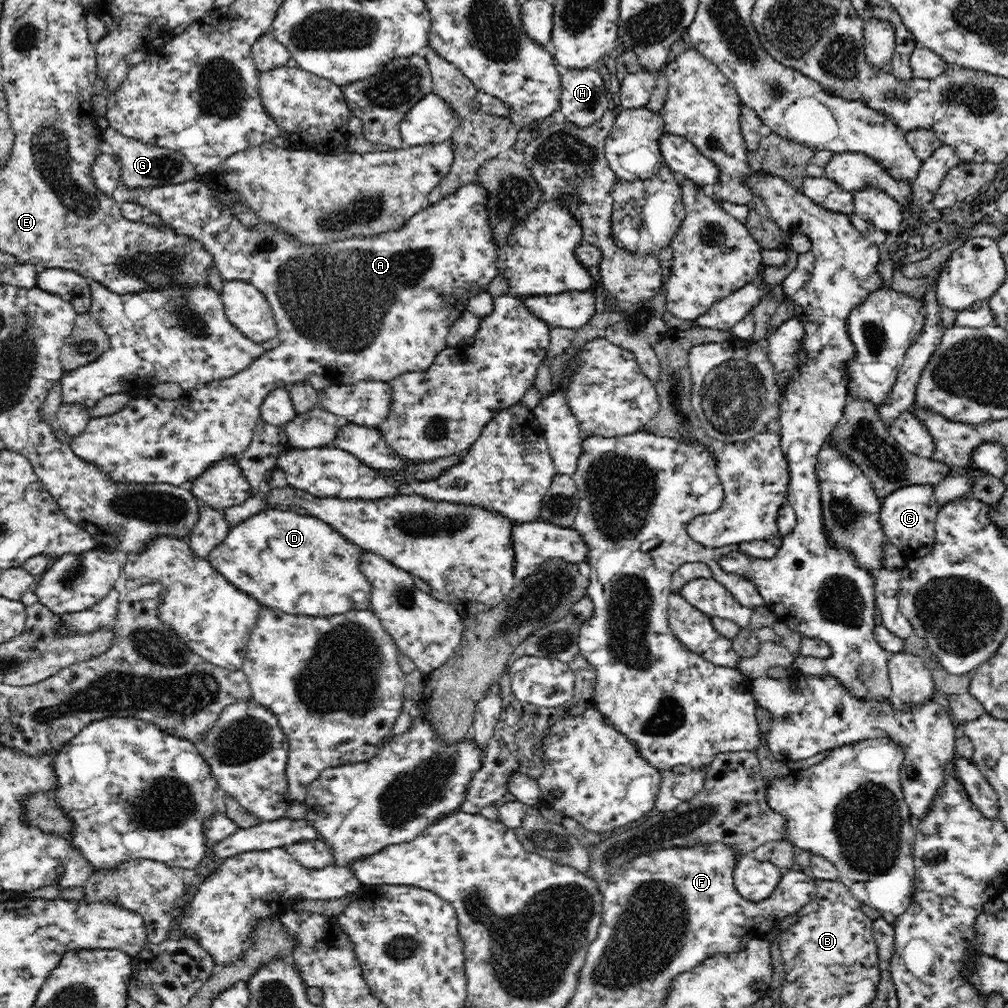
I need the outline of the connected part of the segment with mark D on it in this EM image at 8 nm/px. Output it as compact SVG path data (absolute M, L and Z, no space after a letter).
M269 507L232 527L228 536L212 552L208 552L206 558L230 584L253 596L263 606L280 609L286 614L334 616L354 609L369 609L371 582L360 570L360 554L363 551L323 520L297 514L284 507Z

